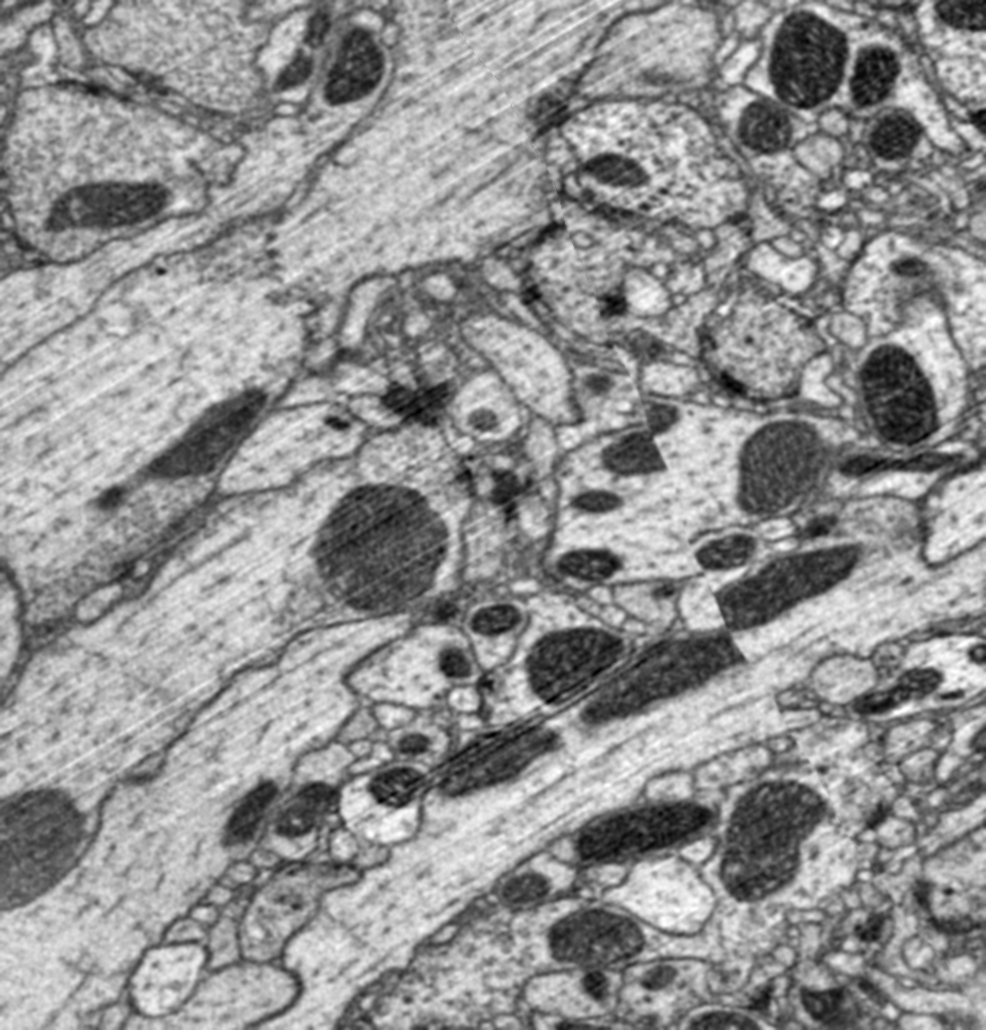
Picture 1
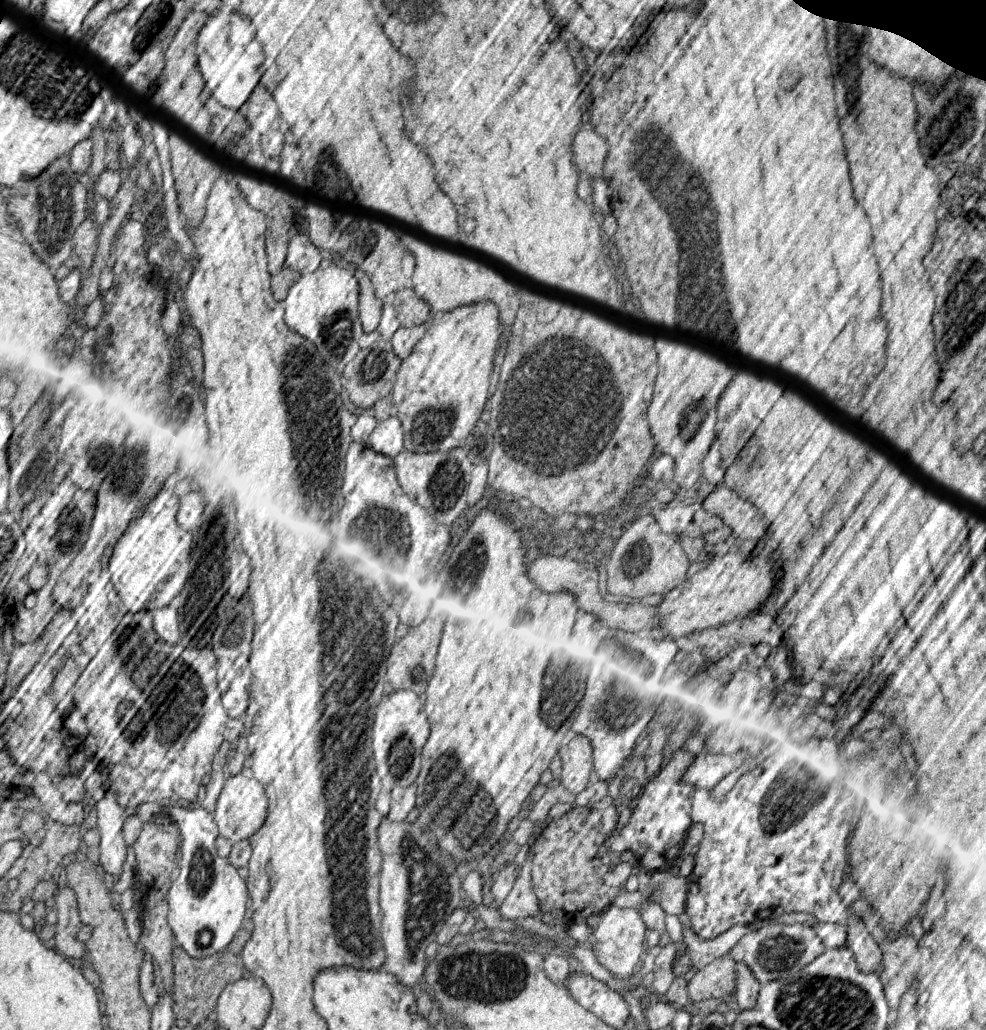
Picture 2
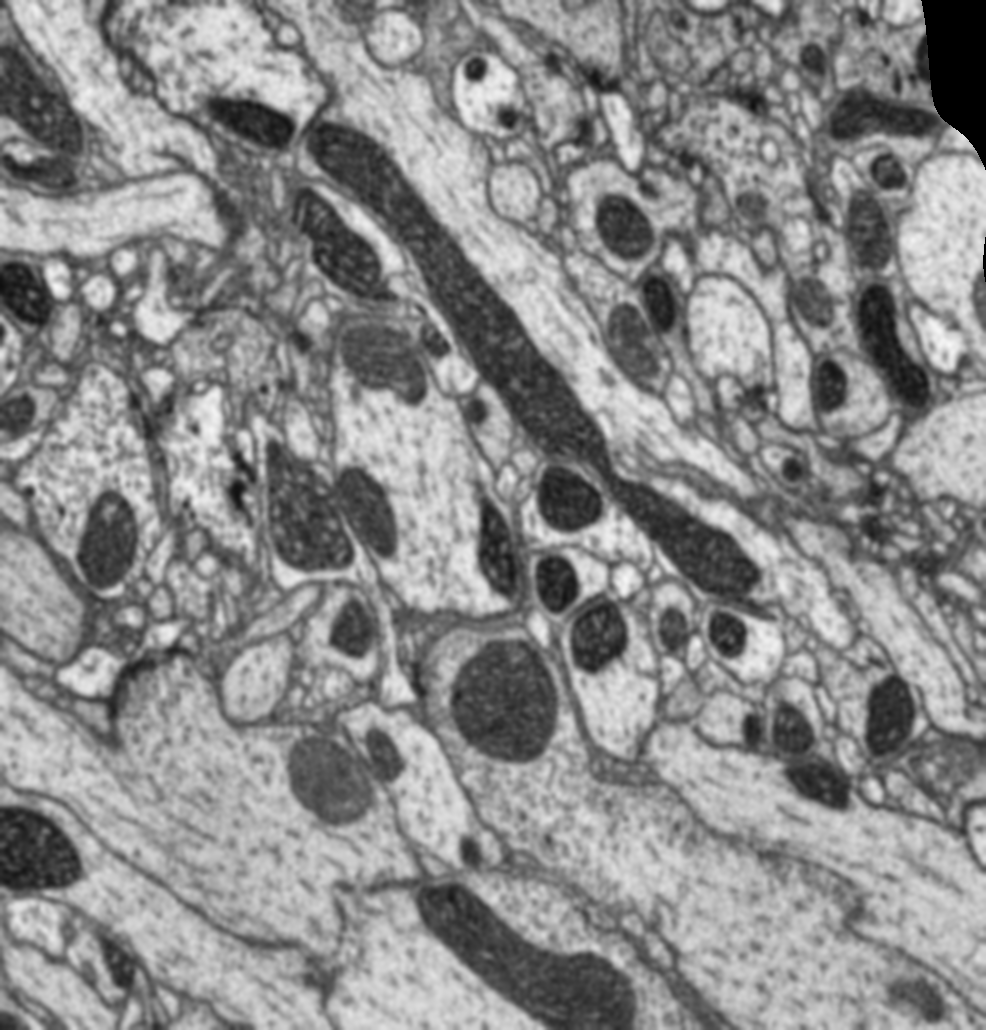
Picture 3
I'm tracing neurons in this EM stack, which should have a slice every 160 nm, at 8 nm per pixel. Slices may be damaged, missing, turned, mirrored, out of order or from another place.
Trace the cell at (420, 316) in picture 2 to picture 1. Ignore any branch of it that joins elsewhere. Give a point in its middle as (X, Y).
(362, 726)

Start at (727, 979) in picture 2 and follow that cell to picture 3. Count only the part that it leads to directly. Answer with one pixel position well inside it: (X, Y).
(65, 332)

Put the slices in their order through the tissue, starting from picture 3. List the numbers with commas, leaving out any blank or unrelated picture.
3, 2, 1

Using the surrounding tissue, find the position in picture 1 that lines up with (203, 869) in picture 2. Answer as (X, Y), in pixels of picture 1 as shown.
(909, 686)

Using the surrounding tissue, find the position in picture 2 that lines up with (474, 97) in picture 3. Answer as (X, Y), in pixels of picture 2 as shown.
(221, 907)

